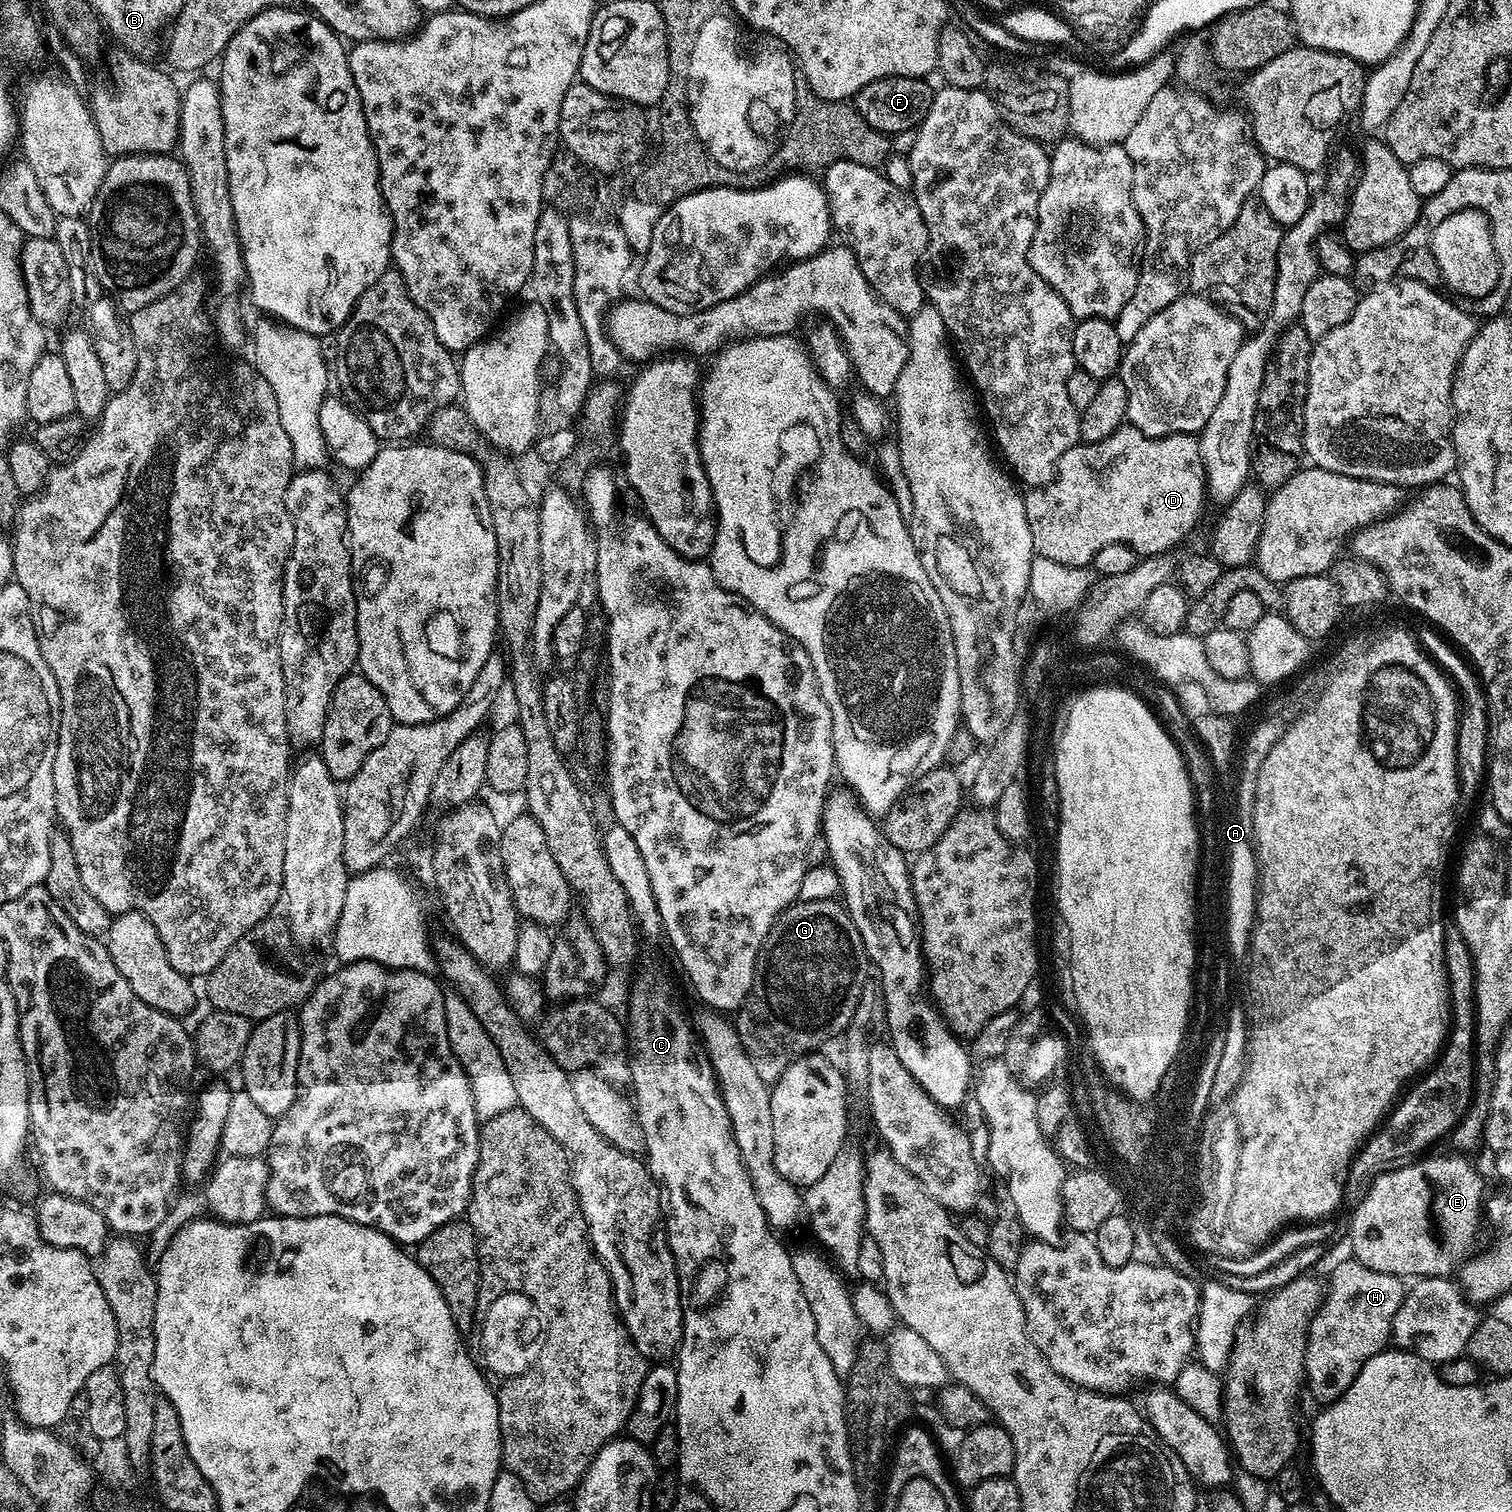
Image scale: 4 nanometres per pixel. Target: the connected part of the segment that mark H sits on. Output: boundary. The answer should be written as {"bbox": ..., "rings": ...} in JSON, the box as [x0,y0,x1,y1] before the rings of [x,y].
{"bbox":[1304,1258,1406,1402],"rings":[[[1347,1258],[1333,1267],[1326,1280],[1324,1301],[1314,1314],[1306,1342],[1304,1379],[1307,1391],[1312,1391],[1314,1399],[1324,1400],[1320,1402],[1337,1400],[1352,1385],[1364,1363],[1389,1347],[1394,1314],[1398,1314],[1398,1306],[1402,1306],[1405,1291],[1406,1284],[1401,1277],[1375,1272],[1356,1259]]]}

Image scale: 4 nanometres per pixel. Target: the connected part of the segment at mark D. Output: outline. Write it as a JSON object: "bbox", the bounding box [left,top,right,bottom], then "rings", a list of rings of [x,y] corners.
{"bbox":[1024,422,1206,568],"rings":[[[1125,422],[1121,428],[1114,430],[1110,438],[1102,438],[1102,442],[1086,444],[1078,442],[1056,463],[1056,479],[1040,488],[1031,489],[1024,496],[1024,509],[1026,510],[1026,522],[1030,522],[1030,538],[1032,539],[1033,553],[1042,558],[1050,558],[1050,562],[1065,564],[1071,568],[1082,568],[1091,565],[1094,554],[1102,550],[1102,546],[1110,546],[1110,542],[1122,542],[1130,545],[1137,557],[1153,556],[1159,552],[1172,552],[1175,544],[1180,544],[1196,528],[1200,515],[1206,505],[1206,481],[1204,478],[1204,463],[1200,457],[1200,442],[1195,435],[1179,432],[1173,436],[1147,436],[1142,434],[1133,424]]]}

